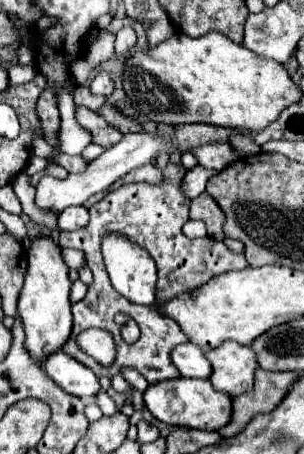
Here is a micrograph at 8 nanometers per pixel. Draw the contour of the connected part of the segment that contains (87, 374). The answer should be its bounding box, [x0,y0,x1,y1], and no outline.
[44,351,100,399]

